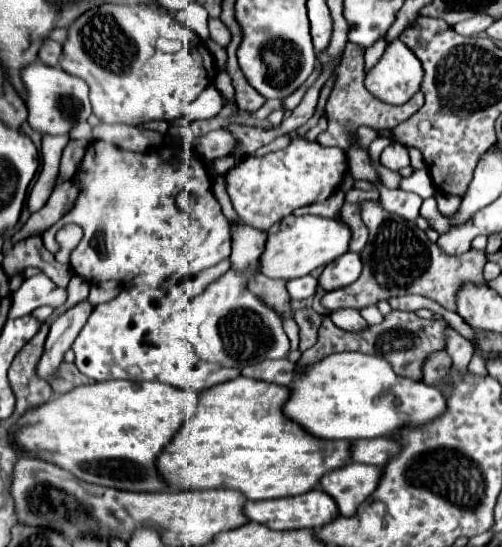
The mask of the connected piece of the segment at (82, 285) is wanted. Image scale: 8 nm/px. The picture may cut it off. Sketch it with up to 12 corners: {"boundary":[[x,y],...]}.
{"boundary":[[73,275],[67,287],[67,303],[55,311],[47,323],[63,311],[75,307],[75,303],[87,301],[89,281]]}

